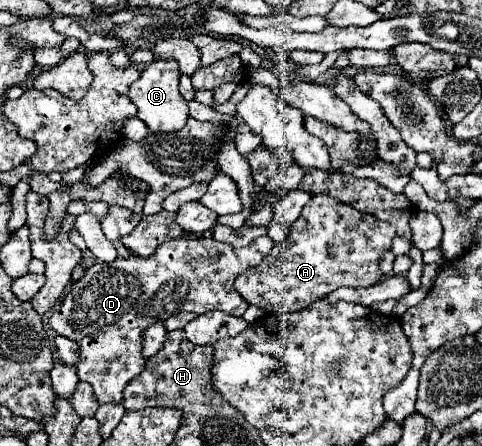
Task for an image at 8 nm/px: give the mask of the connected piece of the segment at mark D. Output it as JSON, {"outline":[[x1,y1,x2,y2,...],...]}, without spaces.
{"outline":[[268,236,256,238,244,248,232,248,212,238,176,238,164,242,148,256,116,258,114,262,96,262,84,276,68,286,64,300,58,304,48,324,80,346,80,358,74,368,80,380,86,380,100,404,120,402,124,386,144,370,142,334,156,320,166,320,178,312,204,314,222,310,242,316,248,302,234,290,234,278,262,262,272,250]]}

